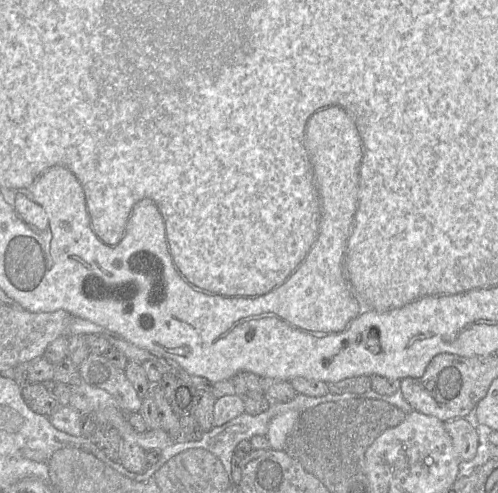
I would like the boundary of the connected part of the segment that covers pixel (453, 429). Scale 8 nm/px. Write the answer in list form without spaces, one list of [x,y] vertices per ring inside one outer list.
[[[457,418],[444,422],[444,427],[462,463],[470,462],[477,454],[479,429],[470,418]]]

